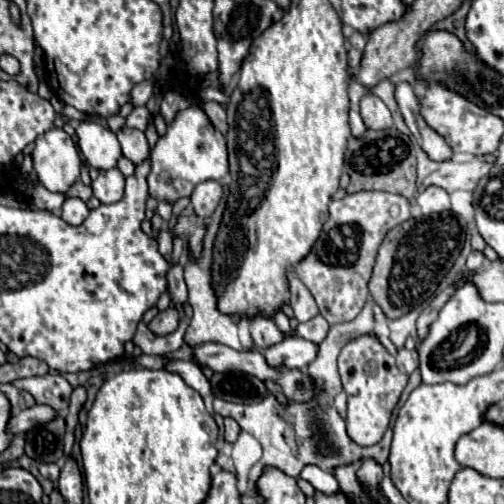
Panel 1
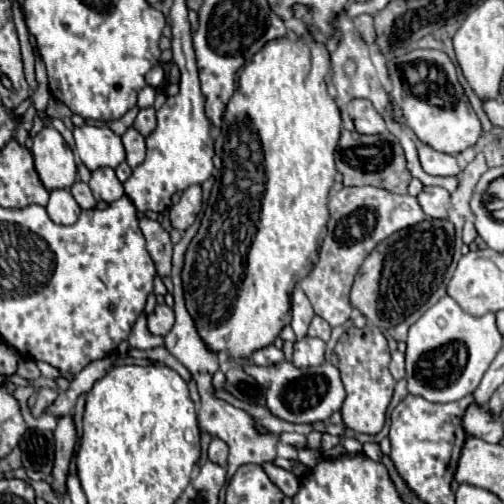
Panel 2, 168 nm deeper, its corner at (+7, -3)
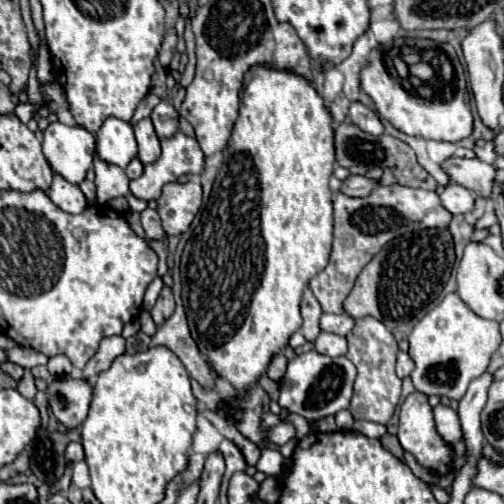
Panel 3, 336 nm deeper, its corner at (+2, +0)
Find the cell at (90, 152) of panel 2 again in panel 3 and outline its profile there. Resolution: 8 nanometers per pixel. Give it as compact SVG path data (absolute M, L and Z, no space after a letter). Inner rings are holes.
M108 117L96 133L96 155L118 167L126 167L138 153L132 125L118 117Z

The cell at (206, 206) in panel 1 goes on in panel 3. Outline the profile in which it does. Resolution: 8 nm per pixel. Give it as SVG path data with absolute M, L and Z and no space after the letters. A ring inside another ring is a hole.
M198 181L186 183L166 183L162 195L158 197L158 215L162 219L162 229L166 235L184 233L202 203L202 187Z

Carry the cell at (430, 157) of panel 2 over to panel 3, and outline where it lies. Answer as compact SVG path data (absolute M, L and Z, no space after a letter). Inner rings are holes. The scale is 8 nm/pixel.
M448 157L442 163L442 169L458 185L462 185L462 187L466 187L466 189L470 189L482 197L492 195L492 185L494 185L494 177L496 177L496 169L492 165L482 163L476 157L474 159Z

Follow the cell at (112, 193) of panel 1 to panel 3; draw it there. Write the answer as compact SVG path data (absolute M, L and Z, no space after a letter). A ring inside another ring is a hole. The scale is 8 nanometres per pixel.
M94 159L94 171L96 171L96 201L100 205L108 203L110 199L124 197L128 193L130 179L126 177L124 169L118 165L106 163L102 159Z

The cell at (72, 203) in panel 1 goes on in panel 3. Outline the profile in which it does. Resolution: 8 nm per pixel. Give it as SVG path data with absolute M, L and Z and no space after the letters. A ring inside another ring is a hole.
M54 173L54 181L52 181L50 189L48 189L48 197L50 197L62 211L74 213L74 215L76 215L76 213L82 213L82 211L86 209L86 205L88 205L88 201L86 201L84 193L80 191L80 187L68 183L68 181L66 181L62 175L58 175L58 173Z

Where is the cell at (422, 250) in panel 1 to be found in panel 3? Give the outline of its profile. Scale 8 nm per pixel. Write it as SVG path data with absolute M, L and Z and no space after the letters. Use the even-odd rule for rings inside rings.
M424 229L410 235L396 237L370 261L370 267L358 275L354 289L344 299L344 311L352 319L362 319L372 315L374 319L386 323L390 331L404 323L410 323L420 311L442 293L446 281L450 279L454 265L454 243L450 231Z

